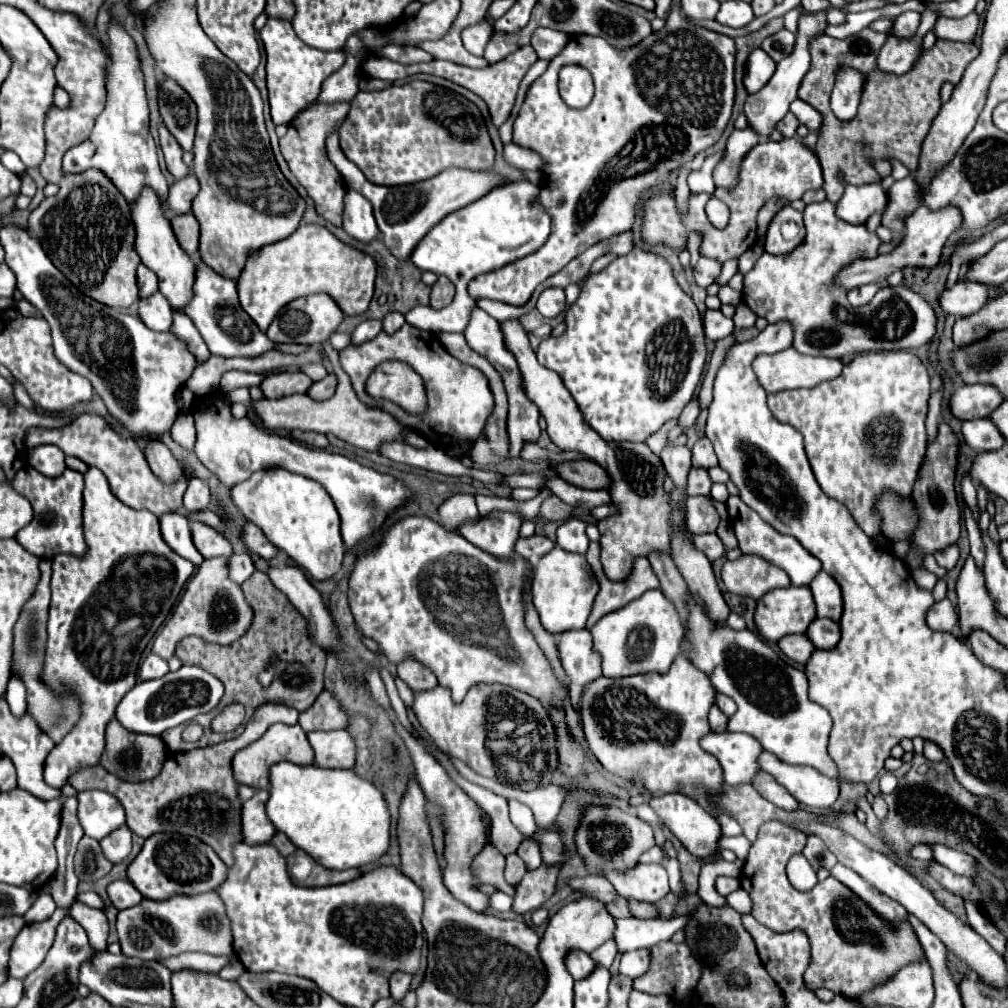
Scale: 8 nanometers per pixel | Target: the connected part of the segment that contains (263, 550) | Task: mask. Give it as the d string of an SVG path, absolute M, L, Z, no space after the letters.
M246 522L246 524L242 526L240 538L242 538L242 542L246 544L246 548L248 548L250 552L258 554L258 556L264 558L264 560L270 560L270 558L274 558L274 556L278 554L278 548L272 546L272 544L264 538L262 530L260 530L256 524L252 524L252 522Z

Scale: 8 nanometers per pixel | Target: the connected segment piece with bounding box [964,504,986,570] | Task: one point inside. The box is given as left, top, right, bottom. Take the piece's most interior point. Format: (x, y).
(977, 552)

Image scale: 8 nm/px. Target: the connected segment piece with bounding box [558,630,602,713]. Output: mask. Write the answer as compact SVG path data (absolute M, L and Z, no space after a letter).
M588 630L562 632L558 636L558 652L560 652L562 668L570 679L572 706L578 713L584 686L602 674L600 656L592 652L592 636Z

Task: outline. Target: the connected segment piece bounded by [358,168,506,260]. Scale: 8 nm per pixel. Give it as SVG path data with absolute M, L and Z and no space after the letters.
M448 168L436 174L430 180L416 182L410 186L378 186L364 178L364 174L358 170L358 192L368 198L374 206L374 218L378 222L380 234L384 244L390 248L392 254L400 260L408 260L414 246L426 236L426 232L438 224L444 216L448 216L454 210L460 210L462 206L468 206L476 202L478 198L486 196L492 188L498 188L506 184L506 178L494 172L476 172L476 170L464 170L464 168Z

